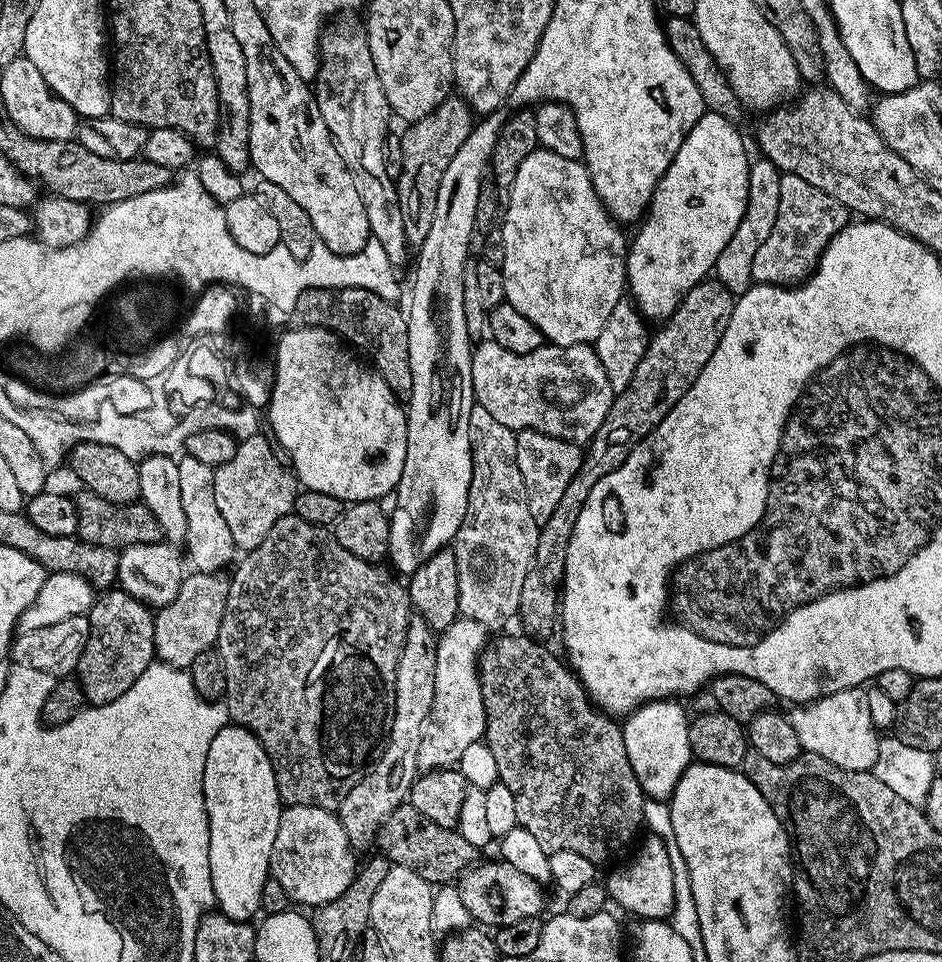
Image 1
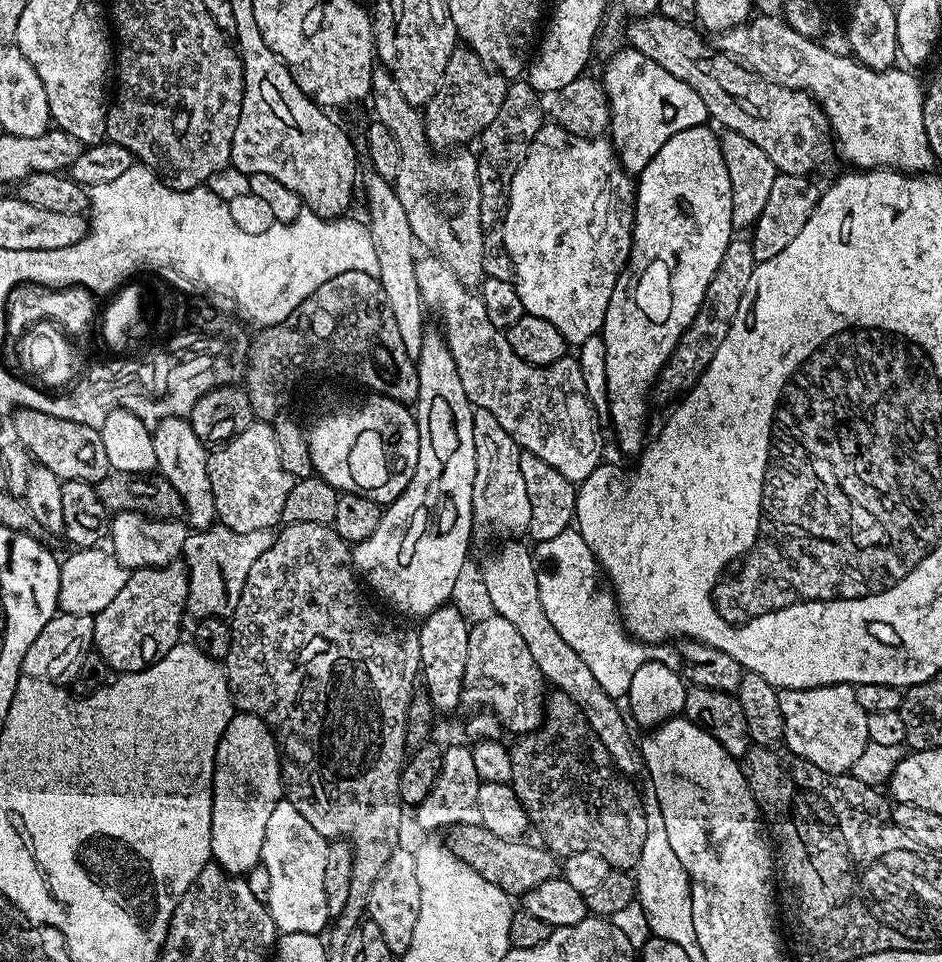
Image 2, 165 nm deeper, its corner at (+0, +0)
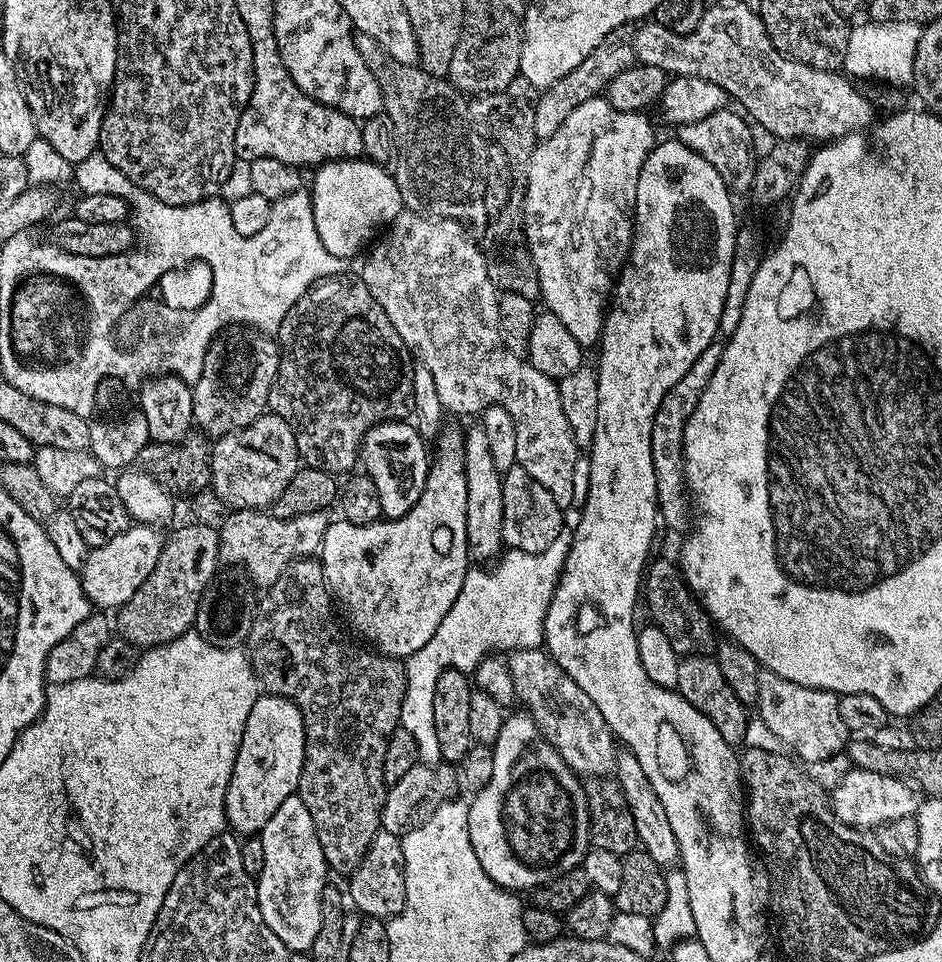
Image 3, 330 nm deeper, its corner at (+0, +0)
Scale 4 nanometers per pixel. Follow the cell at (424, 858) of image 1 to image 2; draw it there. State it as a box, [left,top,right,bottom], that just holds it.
[446,824,561,898]

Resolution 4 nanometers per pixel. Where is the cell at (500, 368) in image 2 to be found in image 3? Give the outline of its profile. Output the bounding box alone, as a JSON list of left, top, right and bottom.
[362,210,578,510]

